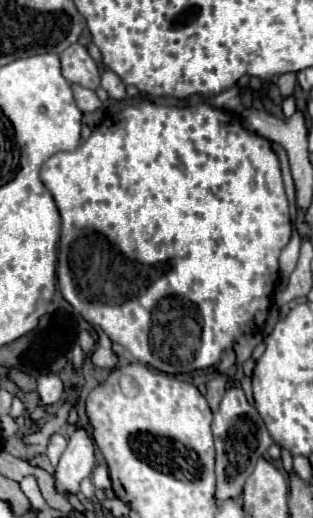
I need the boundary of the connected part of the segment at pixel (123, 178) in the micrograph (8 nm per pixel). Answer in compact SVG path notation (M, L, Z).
M204 95L188 97L186 107L156 105L146 99L106 117L74 151L56 153L50 157L42 165L40 177L46 189L52 193L62 217L62 237L58 247L58 285L62 297L88 323L98 325L112 339L112 343L126 347L134 359L164 373L190 373L212 367L220 361L222 353L236 343L238 337L256 327L264 327L272 293L278 283L278 255L292 237L292 221L282 183L280 157L272 149L272 141L242 127L238 117L208 105Z

